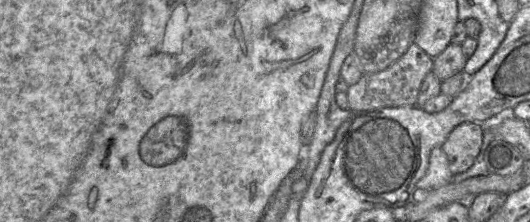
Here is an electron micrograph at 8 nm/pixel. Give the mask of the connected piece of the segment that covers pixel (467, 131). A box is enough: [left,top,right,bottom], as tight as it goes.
[441,122,483,175]

